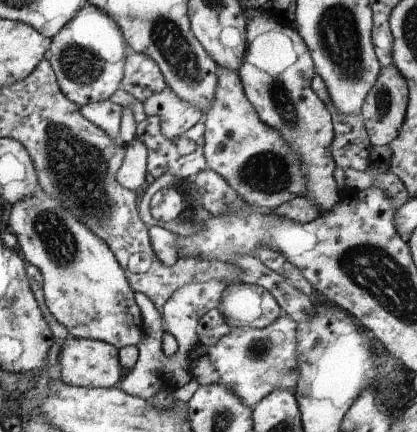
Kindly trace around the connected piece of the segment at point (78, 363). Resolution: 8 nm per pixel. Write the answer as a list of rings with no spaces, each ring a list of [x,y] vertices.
[[[89,338],[64,339],[58,362],[62,366],[60,379],[73,387],[116,387],[126,374],[119,359],[119,349],[114,345]]]

